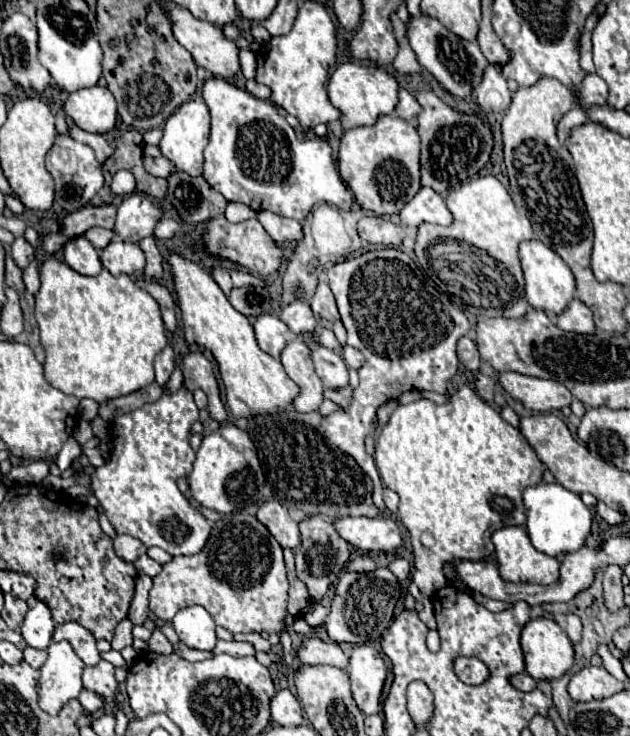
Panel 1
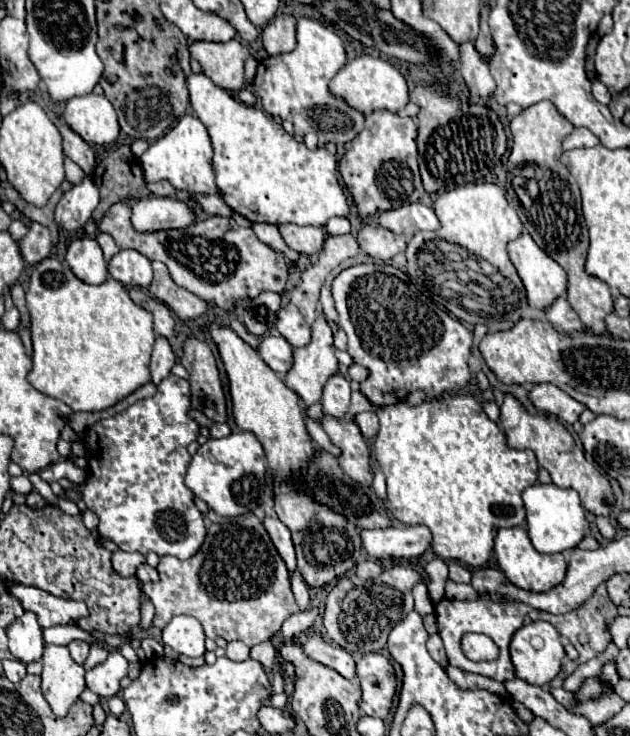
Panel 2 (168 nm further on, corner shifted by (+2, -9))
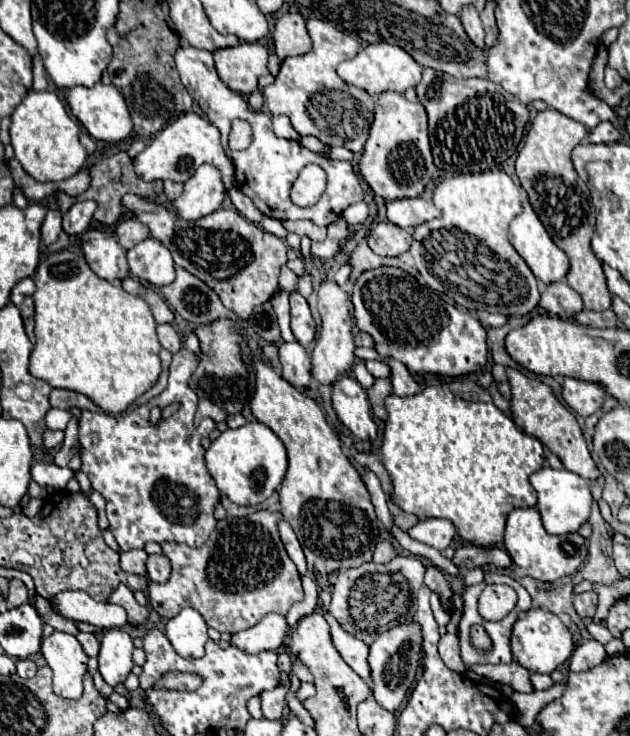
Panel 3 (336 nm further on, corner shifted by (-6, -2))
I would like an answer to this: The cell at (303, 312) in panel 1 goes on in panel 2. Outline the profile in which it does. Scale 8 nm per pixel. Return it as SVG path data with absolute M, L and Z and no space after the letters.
M287 303L285 307L279 309L279 313L277 313L277 329L293 347L303 347L311 339L309 325L305 323L299 309L295 305L291 305L291 303Z

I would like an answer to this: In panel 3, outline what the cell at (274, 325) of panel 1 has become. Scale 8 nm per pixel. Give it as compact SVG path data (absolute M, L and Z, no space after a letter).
M295 342L279 344L279 360L283 366L283 378L291 382L295 388L309 388L311 384L311 358L305 348Z

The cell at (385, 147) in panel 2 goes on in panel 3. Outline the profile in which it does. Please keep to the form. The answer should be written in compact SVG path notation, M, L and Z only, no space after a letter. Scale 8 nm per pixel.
M387 92L375 102L375 120L365 142L365 150L359 158L359 172L373 190L373 194L395 198L417 198L425 192L425 186L435 178L431 146L427 136L427 112L423 104L409 102L403 94Z

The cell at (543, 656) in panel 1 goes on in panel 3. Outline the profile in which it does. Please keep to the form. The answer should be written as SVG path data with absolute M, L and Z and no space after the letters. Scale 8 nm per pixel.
M531 608L525 614L519 616L519 620L513 626L513 636L511 636L511 650L515 660L527 668L529 672L539 672L539 674L551 674L557 670L573 652L573 640L571 632L567 626L555 616L553 612L541 610L541 608Z

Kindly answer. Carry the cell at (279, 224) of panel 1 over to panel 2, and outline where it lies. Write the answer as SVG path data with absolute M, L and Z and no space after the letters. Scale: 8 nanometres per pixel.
M287 223L287 225L279 225L279 231L285 243L301 255L319 253L325 241L325 231L319 227L301 227L301 225Z

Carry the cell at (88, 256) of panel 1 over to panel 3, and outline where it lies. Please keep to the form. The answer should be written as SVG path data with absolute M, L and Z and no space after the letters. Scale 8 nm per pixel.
M89 228L81 238L81 250L89 268L103 280L123 280L129 276L129 266L123 248L117 244L115 236Z

